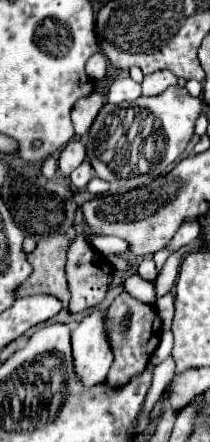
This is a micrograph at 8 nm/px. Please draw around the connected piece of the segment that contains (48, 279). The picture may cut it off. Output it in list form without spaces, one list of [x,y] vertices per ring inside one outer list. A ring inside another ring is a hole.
[[[66,234],[40,236],[34,252],[28,254],[34,272],[18,288],[18,296],[28,294],[52,294],[58,296],[64,306],[70,298],[68,280],[66,280],[66,254],[72,240]]]

